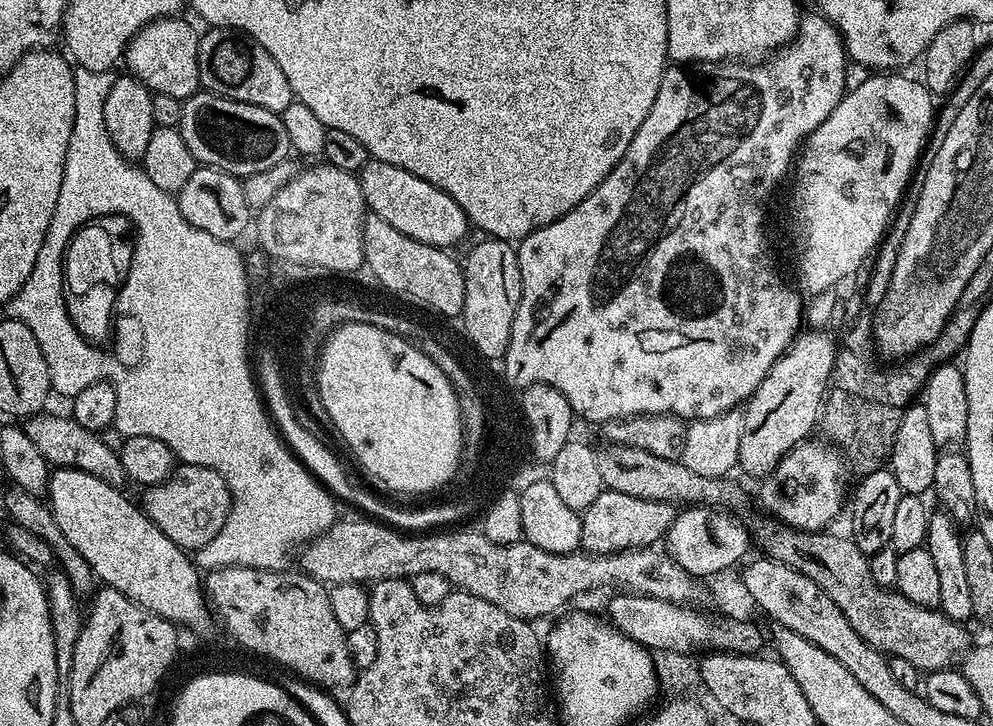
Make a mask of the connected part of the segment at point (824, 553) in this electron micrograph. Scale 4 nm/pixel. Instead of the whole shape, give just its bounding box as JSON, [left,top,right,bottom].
[754,520,970,674]

